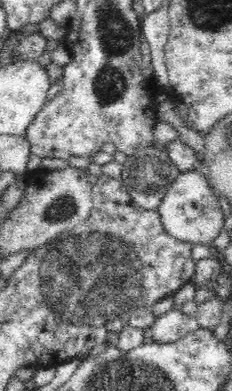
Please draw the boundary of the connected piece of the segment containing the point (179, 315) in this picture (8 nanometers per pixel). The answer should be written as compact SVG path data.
M172 309L161 314L148 328L149 341L156 343L171 343L180 337L196 332L202 328L195 315L189 315L181 309Z

